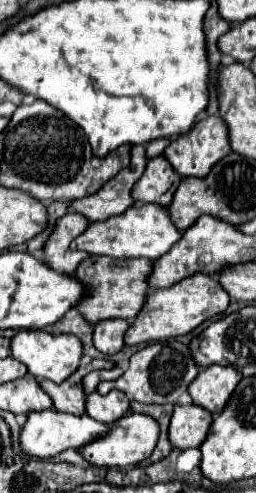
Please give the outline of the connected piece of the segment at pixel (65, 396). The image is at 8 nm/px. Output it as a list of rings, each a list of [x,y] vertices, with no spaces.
[[[101,358],[101,360],[93,360],[87,366],[81,366],[71,378],[67,378],[61,384],[55,384],[51,380],[43,380],[41,386],[43,390],[51,396],[53,406],[59,412],[69,412],[75,416],[83,416],[85,414],[85,390],[83,390],[83,378],[85,374],[89,374],[91,370],[101,370],[101,368],[111,368],[115,362]]]

